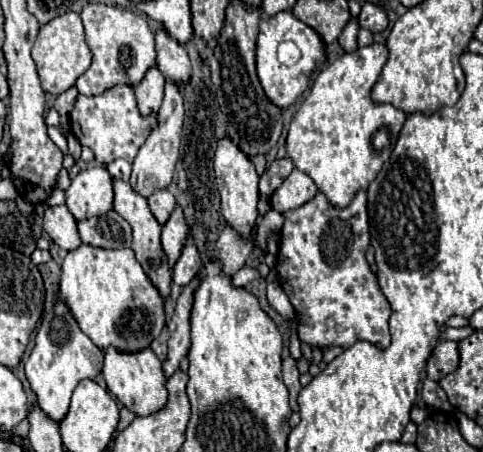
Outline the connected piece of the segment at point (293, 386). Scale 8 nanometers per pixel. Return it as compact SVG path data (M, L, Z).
M289 356L283 360L283 382L289 390L289 400L291 400L291 408L297 412L297 396L301 392L301 384L299 384L299 370L297 370L297 362Z

